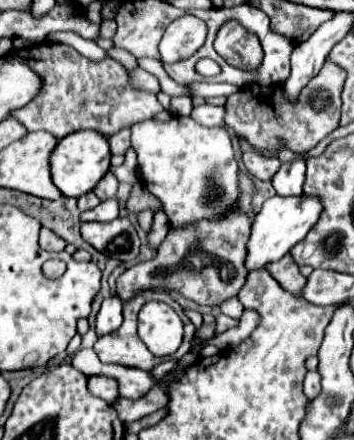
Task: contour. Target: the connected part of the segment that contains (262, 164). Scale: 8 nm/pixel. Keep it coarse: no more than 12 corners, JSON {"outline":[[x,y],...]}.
{"outline":[[259,151],[243,153],[243,163],[253,177],[271,179],[279,171],[277,157]]}

